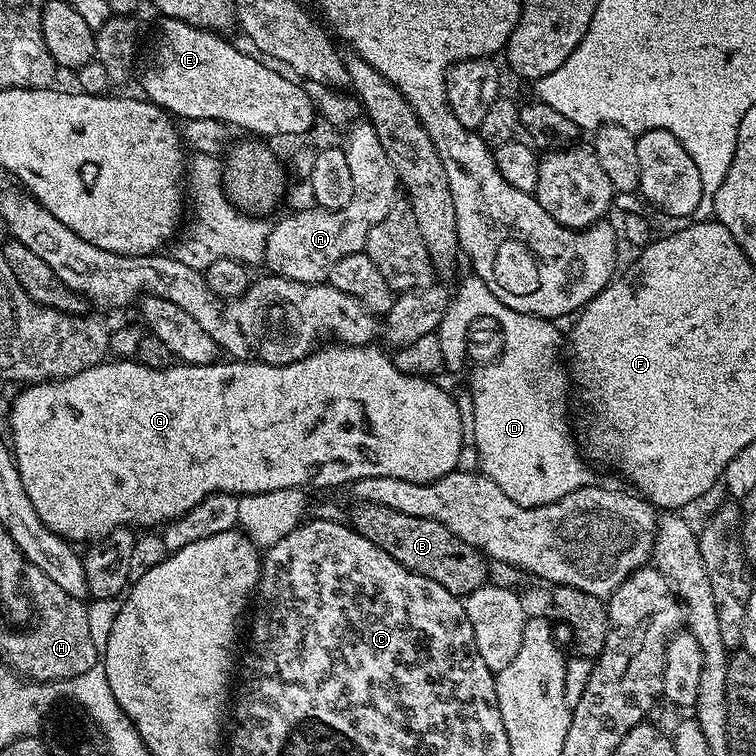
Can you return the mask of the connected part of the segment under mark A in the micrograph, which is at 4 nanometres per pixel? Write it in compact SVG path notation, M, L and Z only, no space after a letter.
M356 122L349 128L352 129L349 130L348 137L342 141L342 147L346 154L346 162L350 165L350 178L354 178L354 198L350 198L346 207L337 212L328 212L325 208L309 206L305 212L296 212L293 216L284 216L277 224L273 223L268 230L266 250L262 261L263 267L268 267L265 269L271 275L290 278L294 282L306 282L307 284L325 283L330 270L334 270L335 264L342 258L346 258L346 254L364 251L370 230L374 230L374 226L378 226L378 222L382 222L382 218L386 218L386 214L390 214L392 207L397 204L396 188L398 192L398 181L396 171L390 162L390 158L386 158L386 150L382 150L382 142L378 142L378 134L367 122Z

